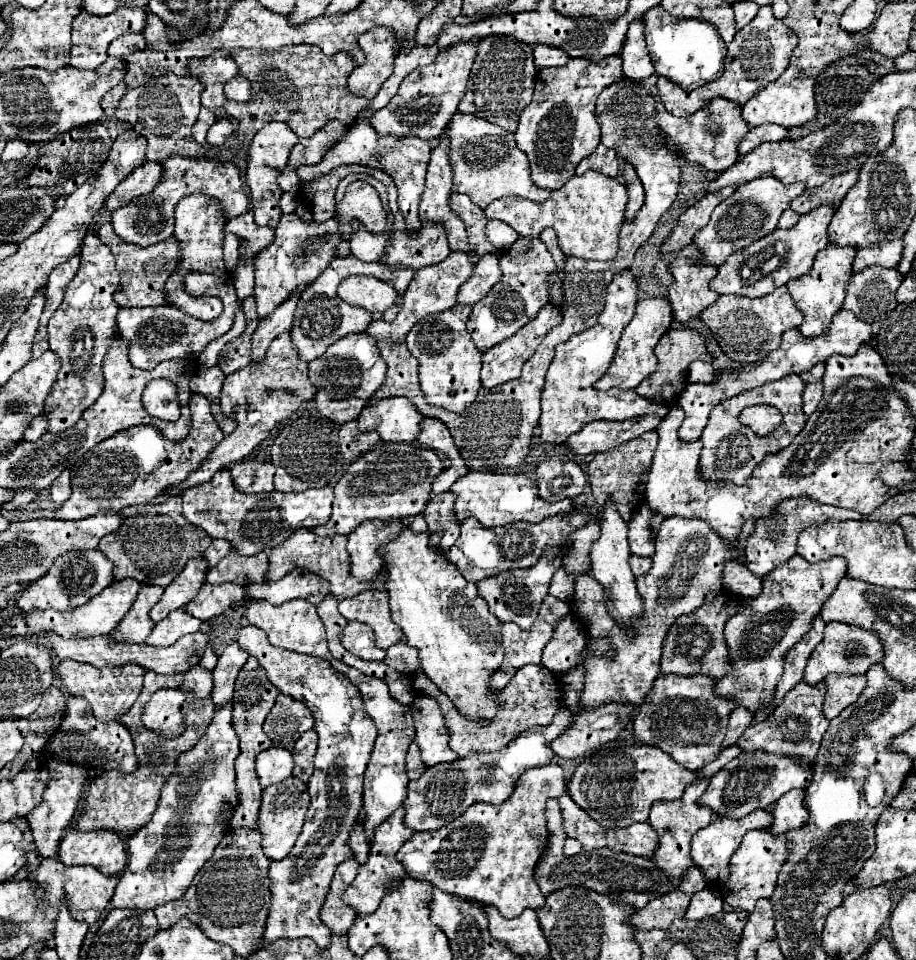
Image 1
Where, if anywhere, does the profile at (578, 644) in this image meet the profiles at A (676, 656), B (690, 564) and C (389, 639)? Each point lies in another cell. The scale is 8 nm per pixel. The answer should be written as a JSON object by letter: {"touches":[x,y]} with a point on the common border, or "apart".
{"A":"apart","B":{"touches":[580,621]},"C":"apart"}

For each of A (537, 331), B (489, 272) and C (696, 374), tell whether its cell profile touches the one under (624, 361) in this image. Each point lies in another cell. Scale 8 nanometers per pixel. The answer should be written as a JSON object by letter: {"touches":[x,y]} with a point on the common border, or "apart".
{"A":"apart","B":"apart","C":"apart"}

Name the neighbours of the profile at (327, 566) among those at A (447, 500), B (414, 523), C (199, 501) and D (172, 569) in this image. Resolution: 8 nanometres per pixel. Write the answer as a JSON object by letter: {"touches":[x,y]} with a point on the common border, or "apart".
{"A":"apart","B":"apart","C":{"touches":[288,537]},"D":"apart"}

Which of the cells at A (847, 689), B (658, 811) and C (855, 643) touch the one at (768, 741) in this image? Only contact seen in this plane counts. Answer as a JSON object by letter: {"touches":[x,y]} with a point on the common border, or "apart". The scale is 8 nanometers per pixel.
{"A":{"touches":[823,702]},"B":"apart","C":{"touches":[812,684]}}

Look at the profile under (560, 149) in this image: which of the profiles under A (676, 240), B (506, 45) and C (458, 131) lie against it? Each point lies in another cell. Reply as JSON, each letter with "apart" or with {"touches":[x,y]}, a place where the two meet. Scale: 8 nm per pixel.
{"A":"apart","B":{"touches":[529,103]},"C":{"touches":[528,165]}}

